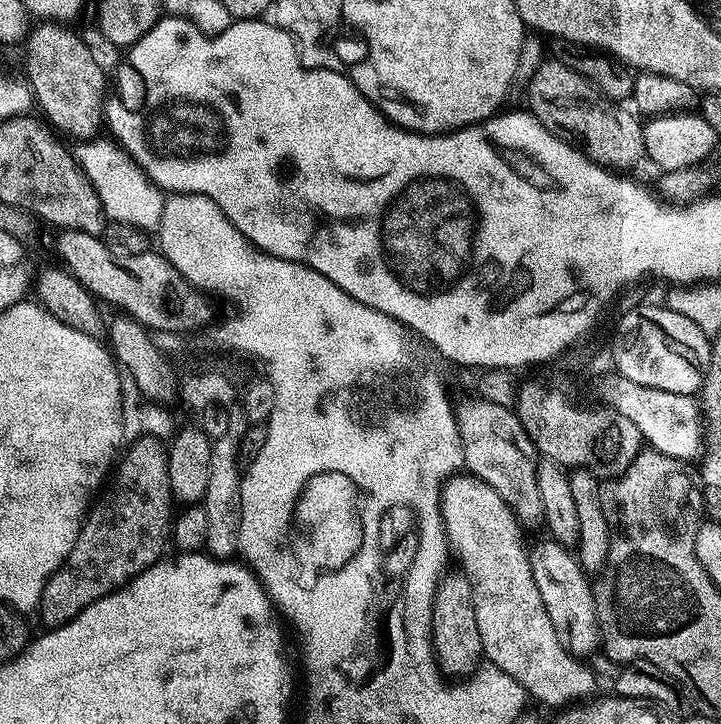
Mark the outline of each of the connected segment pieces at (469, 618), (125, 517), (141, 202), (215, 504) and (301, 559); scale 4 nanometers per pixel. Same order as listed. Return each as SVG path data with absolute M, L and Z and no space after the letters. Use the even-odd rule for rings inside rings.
M445 575L436 586L432 607L432 650L439 671L444 674L450 672L454 675L451 677L460 678L471 673L481 663L479 660L482 660L482 649L474 618L472 592L467 581L461 575L455 575Z
M142 436L133 439L127 448L111 473L110 483L103 489L104 497L103 492L99 497L100 505L98 500L85 516L74 550L70 550L64 564L42 590L38 613L45 629L60 628L86 610L86 606L98 602L98 598L109 596L123 584L129 584L135 576L142 574L142 570L165 555L164 547L169 547L174 501L165 441L154 436Z
M98 138L84 142L75 149L74 155L80 162L88 180L94 186L102 202L105 217L118 224L133 224L145 230L159 229L165 193L153 182L136 159L111 139ZM112 143L112 144L111 144Z
M229 411L226 431L222 434L222 438L212 441L210 475L206 486L206 494L202 501L207 519L204 548L207 555L220 561L231 561L237 555L240 547L240 519L242 518L240 443L242 442L242 434L246 434L249 423L250 421L243 411Z
M312 472L308 474L292 498L286 530L312 530L312 548L290 548L290 566L314 578L328 578L358 558L364 546L366 530L356 516L356 496L352 484L342 474Z

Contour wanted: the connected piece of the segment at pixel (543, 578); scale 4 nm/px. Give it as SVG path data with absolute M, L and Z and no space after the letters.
M544 538L541 544L531 545L528 561L534 574L534 582L542 594L542 602L550 614L550 622L557 630L568 628L568 636L566 632L566 647L573 656L588 658L584 656L590 655L595 648L597 651L598 645L601 643L600 627L596 621L596 611L594 610L592 585L584 569L581 568L579 559L575 555L570 556L567 552L569 551L563 545L556 543L555 540Z

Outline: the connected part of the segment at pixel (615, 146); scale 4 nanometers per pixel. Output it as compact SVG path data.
M551 58L545 60L545 64L540 64L533 70L532 77L528 80L527 107L532 115L538 118L538 122L542 122L542 126L546 126L546 130L550 130L550 134L554 134L559 140L566 140L578 146L593 164L601 164L609 170L628 170L624 168L632 168L639 160L643 161L644 124L627 107L624 109L619 103L605 100L589 80L562 66L562 62Z

